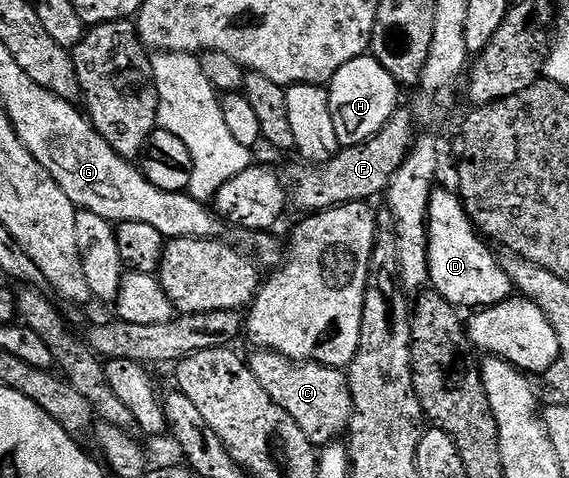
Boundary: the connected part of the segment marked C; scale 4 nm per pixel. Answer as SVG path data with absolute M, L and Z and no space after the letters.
M273 349L254 351L248 357L248 364L252 375L260 379L260 387L264 387L271 399L296 419L296 427L300 427L316 447L339 440L349 430L354 404L350 379L343 370L317 365L315 361L290 361Z

